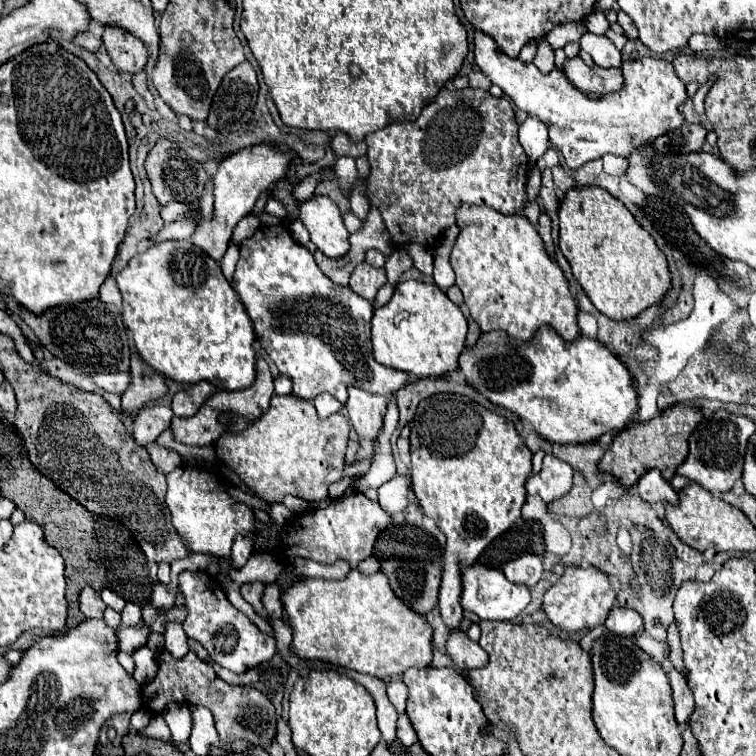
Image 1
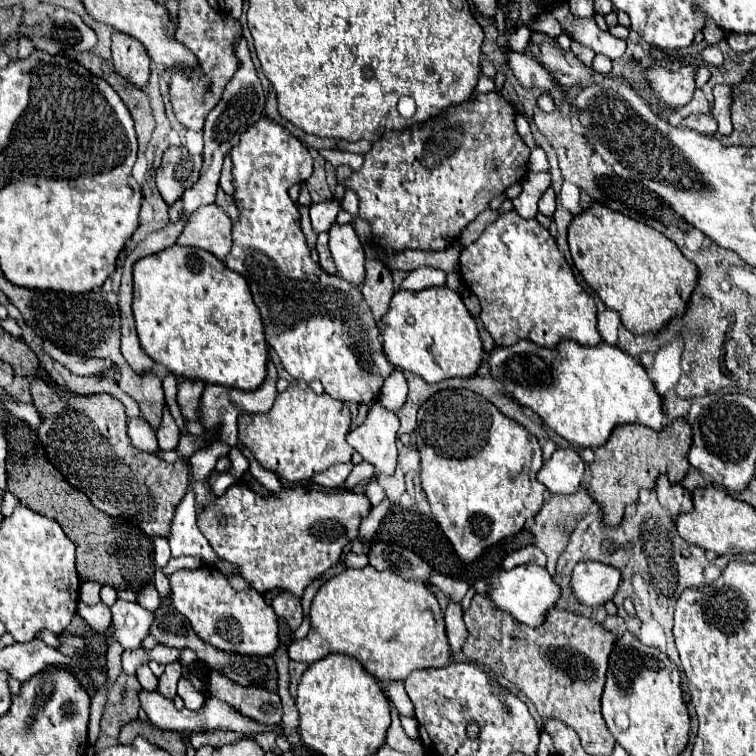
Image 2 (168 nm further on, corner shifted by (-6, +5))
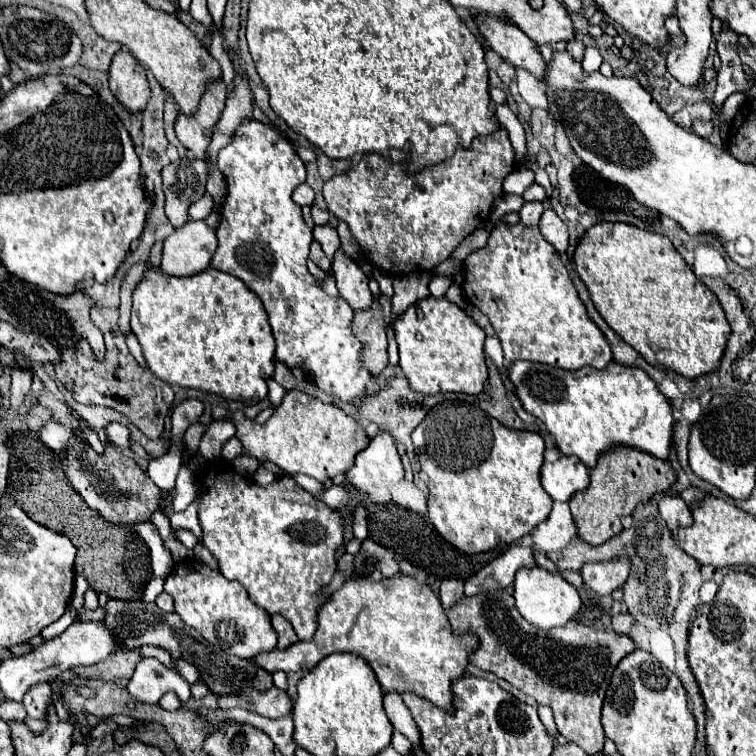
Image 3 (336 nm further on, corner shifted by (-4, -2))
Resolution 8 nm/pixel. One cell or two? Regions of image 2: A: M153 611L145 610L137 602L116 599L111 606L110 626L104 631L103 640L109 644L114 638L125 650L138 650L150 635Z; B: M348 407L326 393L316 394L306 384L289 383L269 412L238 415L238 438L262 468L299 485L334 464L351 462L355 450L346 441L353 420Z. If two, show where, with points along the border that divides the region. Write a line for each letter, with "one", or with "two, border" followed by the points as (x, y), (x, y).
A: one
B: one

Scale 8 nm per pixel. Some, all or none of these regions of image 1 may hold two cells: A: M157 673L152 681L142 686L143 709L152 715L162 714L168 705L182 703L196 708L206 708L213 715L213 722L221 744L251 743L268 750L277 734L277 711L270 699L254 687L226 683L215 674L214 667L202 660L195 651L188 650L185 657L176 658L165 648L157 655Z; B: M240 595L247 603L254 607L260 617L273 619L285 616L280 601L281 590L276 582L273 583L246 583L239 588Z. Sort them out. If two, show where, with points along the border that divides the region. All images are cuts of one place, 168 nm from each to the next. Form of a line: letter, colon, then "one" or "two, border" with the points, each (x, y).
A: one
B: two, border (265, 584), (260, 600), (269, 616)

